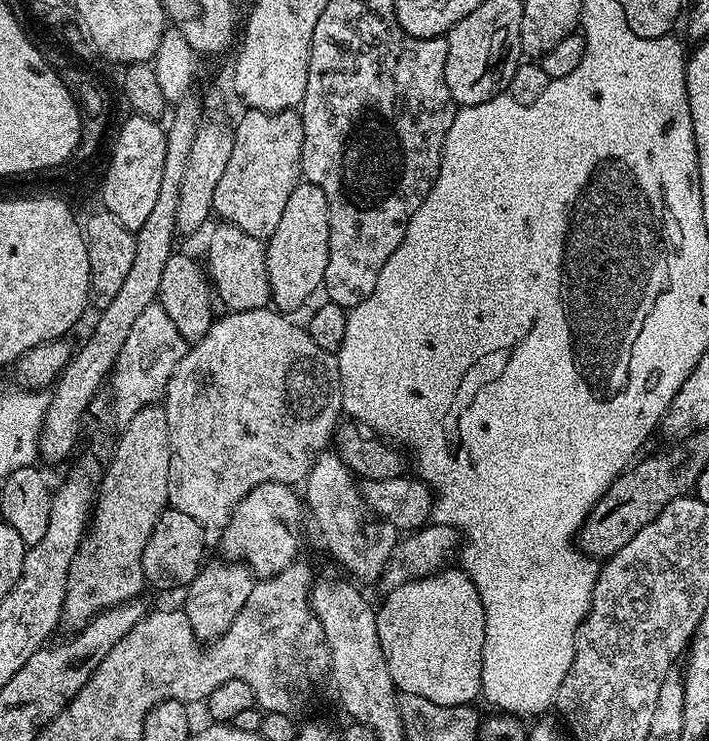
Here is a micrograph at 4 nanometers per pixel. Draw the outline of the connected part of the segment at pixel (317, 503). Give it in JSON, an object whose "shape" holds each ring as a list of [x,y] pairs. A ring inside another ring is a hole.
{"shape":[[[325,450],[313,460],[308,478],[302,484],[302,499],[311,519],[312,516],[316,519],[316,528],[320,531],[329,554],[349,572],[347,575],[356,582],[379,581],[392,549],[398,543],[398,529],[385,520],[366,515],[357,477],[352,475],[335,451]]]}

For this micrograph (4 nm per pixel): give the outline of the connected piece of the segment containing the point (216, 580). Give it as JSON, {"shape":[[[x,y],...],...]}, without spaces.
{"shape":[[[243,562],[219,563],[205,563],[199,574],[186,585],[186,591],[183,593],[185,596],[182,611],[190,622],[190,630],[194,630],[194,634],[202,642],[216,640],[222,634],[226,634],[226,630],[230,630],[242,606],[246,606],[246,598],[250,598],[250,590],[254,583],[251,570]]]}

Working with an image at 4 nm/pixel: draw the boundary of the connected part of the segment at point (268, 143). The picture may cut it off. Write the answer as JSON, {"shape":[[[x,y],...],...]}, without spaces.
{"shape":[[[245,111],[245,116],[234,124],[232,141],[234,150],[230,154],[230,162],[226,162],[226,170],[214,190],[212,203],[215,215],[225,224],[233,224],[238,230],[250,234],[254,238],[264,240],[274,234],[278,221],[282,219],[282,210],[286,210],[286,202],[290,194],[294,194],[296,185],[301,183],[300,151],[302,150],[302,118],[299,111],[258,112]]]}

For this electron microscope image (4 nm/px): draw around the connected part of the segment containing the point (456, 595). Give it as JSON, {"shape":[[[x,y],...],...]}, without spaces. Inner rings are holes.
{"shape":[[[441,570],[431,576],[411,580],[385,595],[388,597],[376,608],[378,642],[390,670],[390,678],[401,693],[430,698],[430,702],[438,702],[438,706],[471,705],[472,699],[481,695],[486,618],[482,598],[470,577],[463,570],[448,571]]]}

